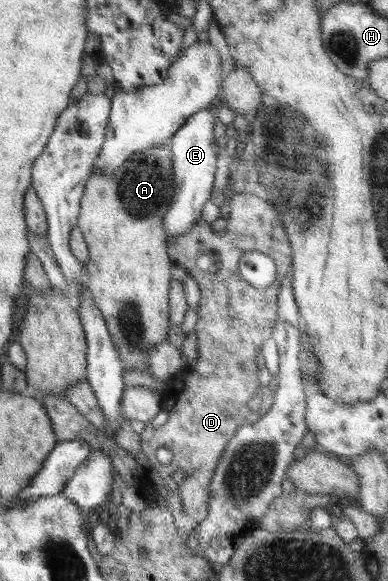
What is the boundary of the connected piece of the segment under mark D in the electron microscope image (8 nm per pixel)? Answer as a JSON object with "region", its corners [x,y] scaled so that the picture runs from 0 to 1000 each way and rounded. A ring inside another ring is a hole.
{"region":[[[606,330],[593,332],[588,339],[588,348],[595,353],[595,367],[593,373],[585,379],[582,392],[577,398],[564,399],[546,399],[541,396],[541,389],[531,386],[531,382],[521,382],[515,379],[515,386],[500,386],[495,389],[495,396],[490,399],[479,399],[479,403],[469,403],[469,406],[454,406],[454,410],[433,410],[430,411],[430,437],[441,451],[454,451],[464,458],[474,460],[479,465],[479,472],[495,473],[500,484],[515,491],[515,518],[508,528],[510,539],[510,558],[505,558],[505,565],[497,571],[510,580],[508,590],[508,604],[510,604],[510,620],[505,620],[505,627],[500,632],[487,635],[485,644],[479,644],[479,651],[464,651],[464,654],[454,654],[448,661],[441,664],[454,678],[451,695],[443,695],[443,704],[433,704],[436,714],[430,719],[428,728],[423,733],[412,733],[410,737],[394,737],[381,733],[371,744],[361,747],[363,750],[363,768],[366,780],[379,785],[379,790],[387,793],[387,802],[399,806],[407,812],[415,812],[415,821],[420,826],[428,828],[425,842],[428,847],[448,845],[451,854],[461,854],[466,859],[466,867],[474,873],[474,878],[482,881],[485,888],[495,890],[510,900],[518,895],[526,895],[536,885],[536,864],[541,857],[541,843],[539,833],[541,826],[546,826],[546,819],[552,819],[552,809],[557,809],[557,799],[562,799],[562,792],[567,792],[567,785],[572,785],[572,778],[577,778],[582,771],[582,764],[593,762],[593,757],[606,750],[606,745],[613,742],[613,737],[621,737],[626,730],[649,730],[665,726],[683,713],[686,707],[693,706],[704,690],[704,676],[691,673],[688,668],[675,666],[668,659],[665,651],[665,609],[673,608],[670,599],[686,585],[704,582],[704,565],[709,563],[709,556],[714,551],[714,511],[719,506],[722,496],[722,484],[732,480],[732,473],[742,470],[742,463],[750,461],[753,456],[753,429],[747,427],[747,415],[742,410],[742,391],[732,392],[727,387],[727,380],[722,380],[722,373],[716,373],[716,363],[701,356],[701,349],[691,348],[686,343],[675,343],[675,339],[665,339],[660,336],[649,336],[649,332],[639,330]],[[639,432],[670,432],[686,435],[691,441],[704,444],[711,458],[711,482],[701,485],[701,489],[691,491],[683,497],[665,497],[655,496],[642,485],[634,485],[619,466],[613,465],[616,460],[616,448],[621,441]],[[418,768],[438,773],[446,778],[446,790],[441,793],[441,804],[433,807],[425,799],[410,799],[407,793],[399,790],[399,778],[407,771],[418,771]],[[472,807],[479,816],[472,830],[454,833],[441,823],[441,809]]]}

